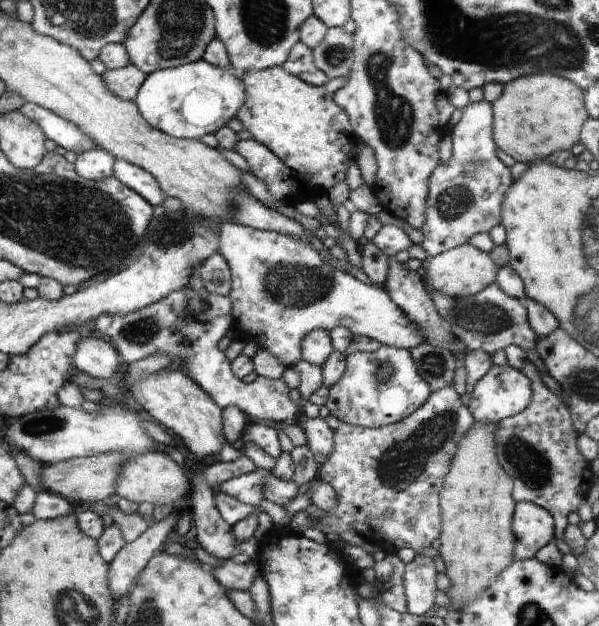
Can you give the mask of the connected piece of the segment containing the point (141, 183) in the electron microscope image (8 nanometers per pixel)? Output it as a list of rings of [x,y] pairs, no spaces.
[[[115,158],[112,176],[126,187],[139,193],[151,206],[160,206],[164,199],[158,180],[144,168],[122,158]]]

